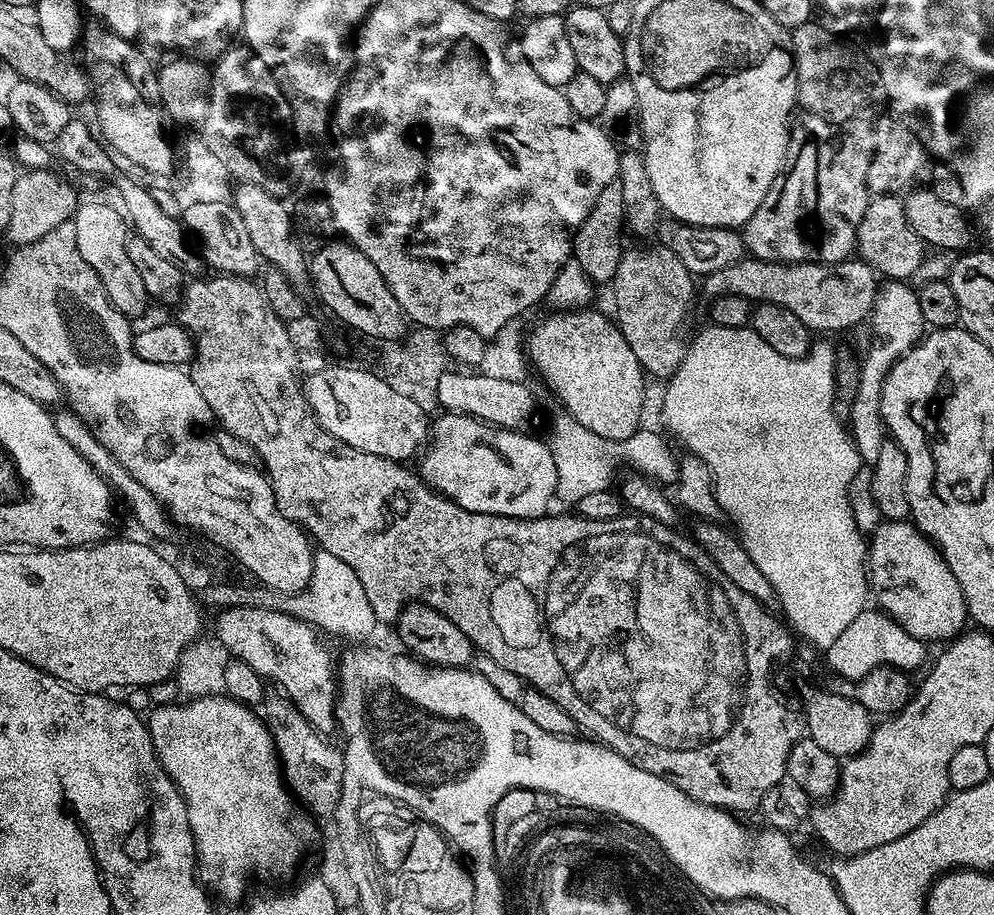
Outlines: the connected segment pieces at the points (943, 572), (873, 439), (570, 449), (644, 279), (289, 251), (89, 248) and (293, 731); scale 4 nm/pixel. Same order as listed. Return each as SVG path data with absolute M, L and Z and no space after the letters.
M884 520L870 534L866 544L866 567L868 570L868 586L873 601L887 612L897 624L900 624L914 638L925 642L931 640L951 641L965 631L969 619L968 607L962 594L962 586L954 578L950 566L944 561L943 554L936 549L928 537L920 533L920 529L908 520Z
M888 280L879 285L876 301L872 307L870 325L876 337L872 349L860 360L860 381L854 390L854 398L847 405L846 427L865 465L878 462L886 439L886 429L882 418L882 386L886 374L925 335L926 325L922 318L922 306L918 306L917 289L903 280Z
M560 414L560 417L553 422L552 437L547 437L546 443L549 450L554 454L554 466L558 466L558 486L556 487L555 499L557 501L565 500L570 506L575 505L578 500L585 498L588 494L606 491L613 487L612 463L614 463L615 460L629 460L629 462L636 467L633 469L639 470L641 473L647 474L652 478L660 478L656 476L675 477L678 467L677 457L675 455L672 457L671 446L656 432L641 430L635 432L630 438L619 442L607 440L598 434L594 434L590 430L586 430L586 426L574 422L574 418L567 414Z
M663 246L656 248L632 248L621 251L618 270L610 282L612 296L616 299L614 319L619 324L626 342L630 342L630 350L634 350L634 358L638 358L641 368L649 377L657 376L660 382L667 381L678 370L684 357L686 336L684 340L684 323L688 320L688 311L692 308L692 283L694 277L686 266L670 249Z
M241 183L235 185L230 203L238 210L238 214L242 214L242 223L250 234L250 242L254 242L257 257L265 265L282 270L293 288L303 289L303 284L307 285L310 280L310 260L301 241L294 235L294 216L289 205L287 208L281 197L270 194L261 187Z
M92 200L89 204L81 203L77 207L74 223L76 225L76 237L78 238L78 251L82 258L86 258L86 266L98 274L110 302L129 318L140 316L144 307L150 304L150 297L146 290L146 283L138 274L134 262L130 262L127 254L126 243L130 237L130 228L126 223L126 217L115 203L99 204Z
M286 698L280 700L269 699L266 709L276 720L269 719L267 721L268 731L272 733L272 740L276 743L276 751L280 758L282 774L286 779L291 791L295 797L303 804L308 806L309 810L316 816L335 817L336 807L338 806L338 798L342 794L342 778L344 777L344 753L339 747L336 748L331 744L327 735L317 732L314 726L310 726L310 722L306 722L306 718L302 718L302 714L294 705Z

